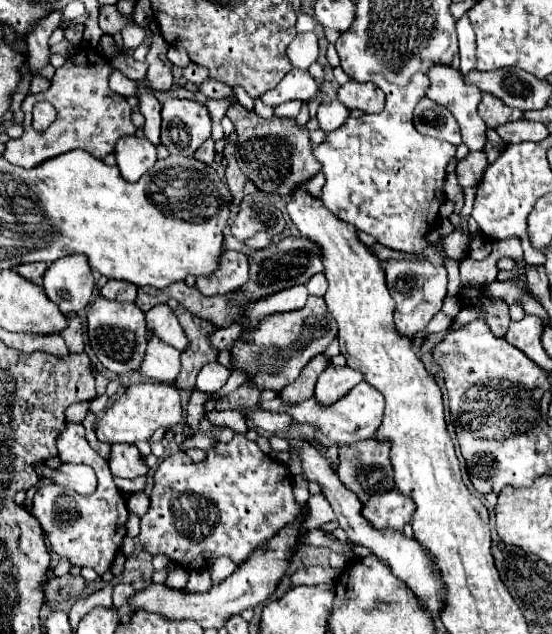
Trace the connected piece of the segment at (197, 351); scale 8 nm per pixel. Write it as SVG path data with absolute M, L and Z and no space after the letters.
M178 307L174 313L190 341L188 349L182 353L182 373L178 375L176 385L180 389L192 391L196 375L202 369L202 365L216 361L218 351L208 343L210 331L214 331L214 327L210 323L208 323L208 327L194 327L194 315L188 313L184 307Z

